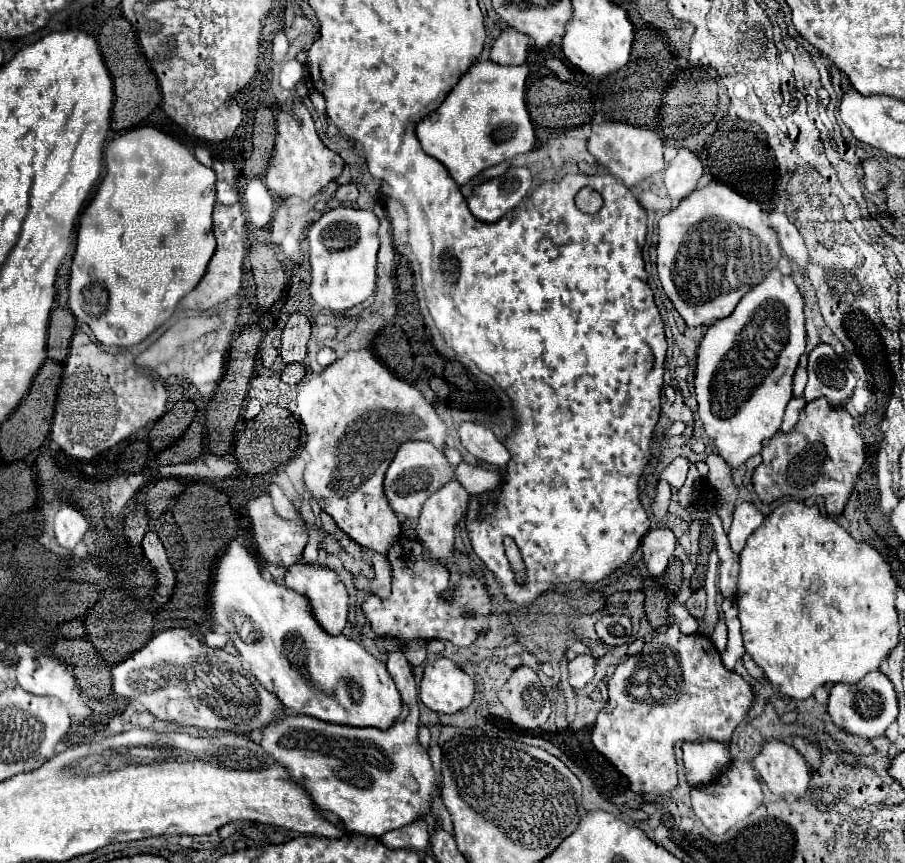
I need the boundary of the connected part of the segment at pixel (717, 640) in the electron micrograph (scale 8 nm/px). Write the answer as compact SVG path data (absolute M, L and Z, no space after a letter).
M720 619L718 621L718 625L716 625L716 629L714 629L714 633L710 635L710 639L712 639L712 643L716 645L716 649L720 651L720 653L724 653L726 651L726 625L724 625L724 621Z

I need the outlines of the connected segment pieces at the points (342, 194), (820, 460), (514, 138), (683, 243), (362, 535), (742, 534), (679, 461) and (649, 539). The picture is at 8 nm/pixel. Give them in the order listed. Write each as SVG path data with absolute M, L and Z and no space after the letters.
M354 183L340 185L336 191L336 199L358 199L358 187Z
M820 397L806 403L790 433L774 435L762 443L762 463L752 475L752 485L762 503L772 503L782 497L824 497L828 515L838 517L844 511L864 461L864 441L854 429L852 415L842 407L832 407L826 397Z
M476 61L454 85L444 103L416 125L422 149L444 163L458 185L516 155L528 153L534 145L534 127L524 103L528 67L504 67L492 61Z
M710 183L704 189L694 189L676 209L660 219L658 231L658 277L664 293L670 297L688 327L708 327L718 319L728 317L742 295L758 285L782 257L776 231L768 227L762 207L756 201L738 195L724 183Z
M372 347L348 351L302 385L304 391L296 397L296 413L306 429L304 447L310 453L304 483L342 531L362 547L386 555L400 537L400 523L384 497L384 473L396 449L406 441L430 441L438 451L444 451L446 425L424 395L398 379L374 355Z
M740 503L734 509L732 527L728 531L730 547L734 553L740 553L744 549L744 543L752 531L756 531L764 521L764 515L752 505L752 503Z
M683 456L676 457L670 467L666 467L666 471L662 473L662 477L676 489L680 489L684 485L684 479L686 479L686 473L688 473L690 461Z
M664 527L650 529L642 537L640 549L642 549L642 561L648 577L660 577L666 571L674 545L676 545L674 533Z

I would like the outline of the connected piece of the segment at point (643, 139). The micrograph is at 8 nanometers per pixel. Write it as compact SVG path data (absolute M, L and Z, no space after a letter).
M618 121L593 124L592 135L588 139L588 151L596 157L596 161L602 167L606 167L614 177L622 179L626 187L632 187L632 189L646 177L664 171L662 149L664 149L664 143L654 131L632 127L628 123L618 123Z

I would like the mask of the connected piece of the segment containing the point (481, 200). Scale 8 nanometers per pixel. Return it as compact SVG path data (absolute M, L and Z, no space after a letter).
M510 167L504 175L478 185L468 197L468 207L478 221L496 223L528 195L530 187L528 167Z

